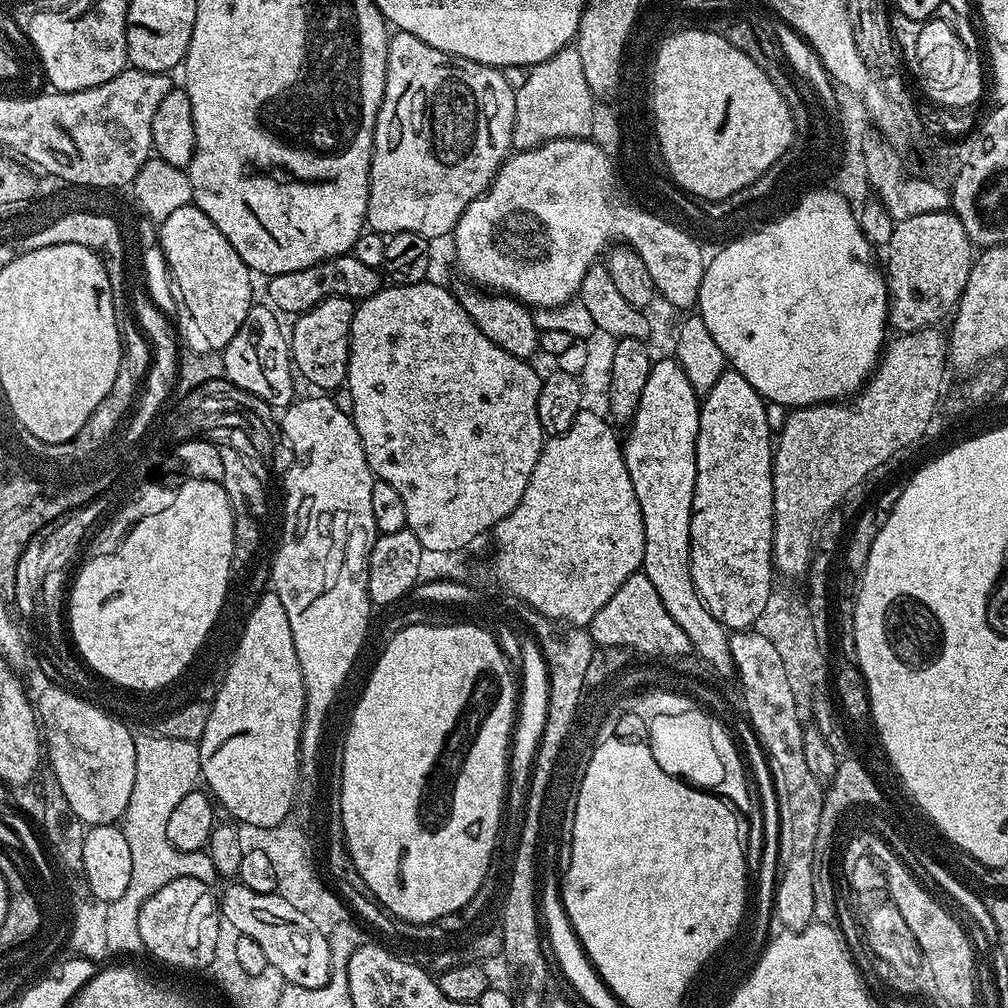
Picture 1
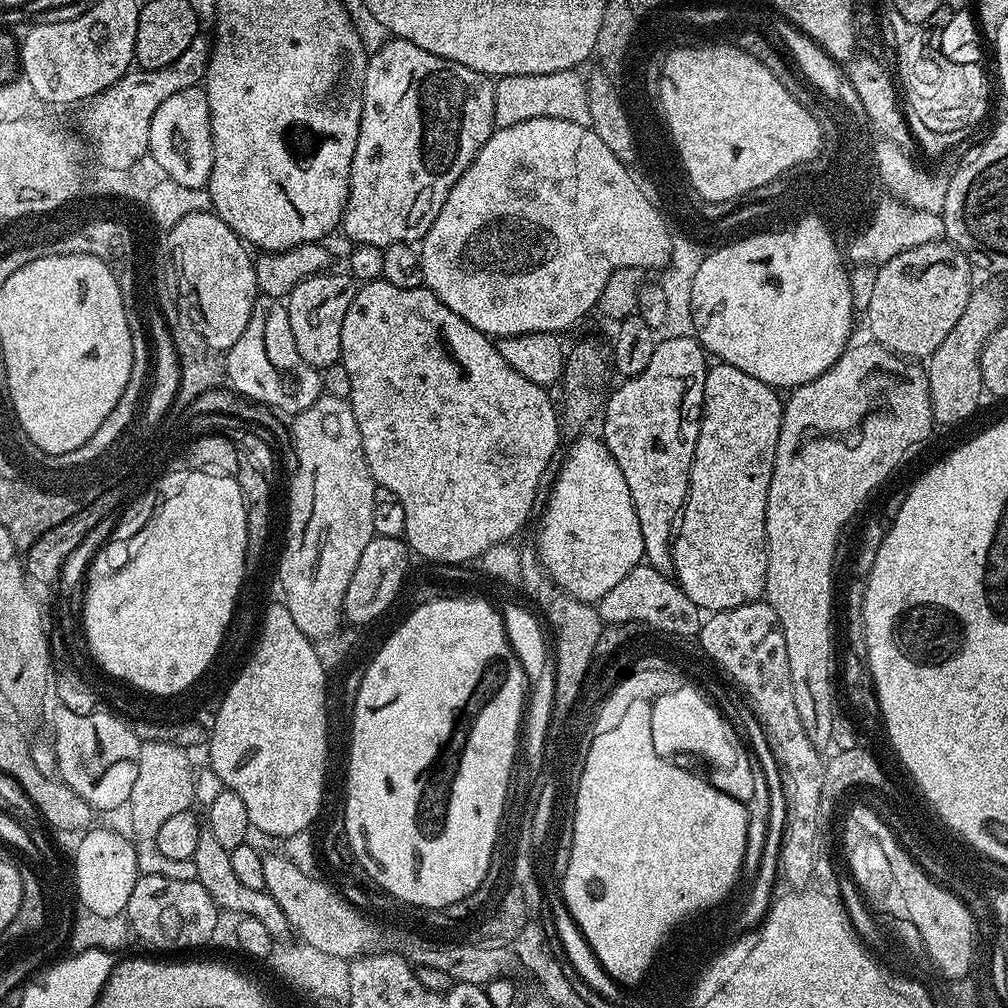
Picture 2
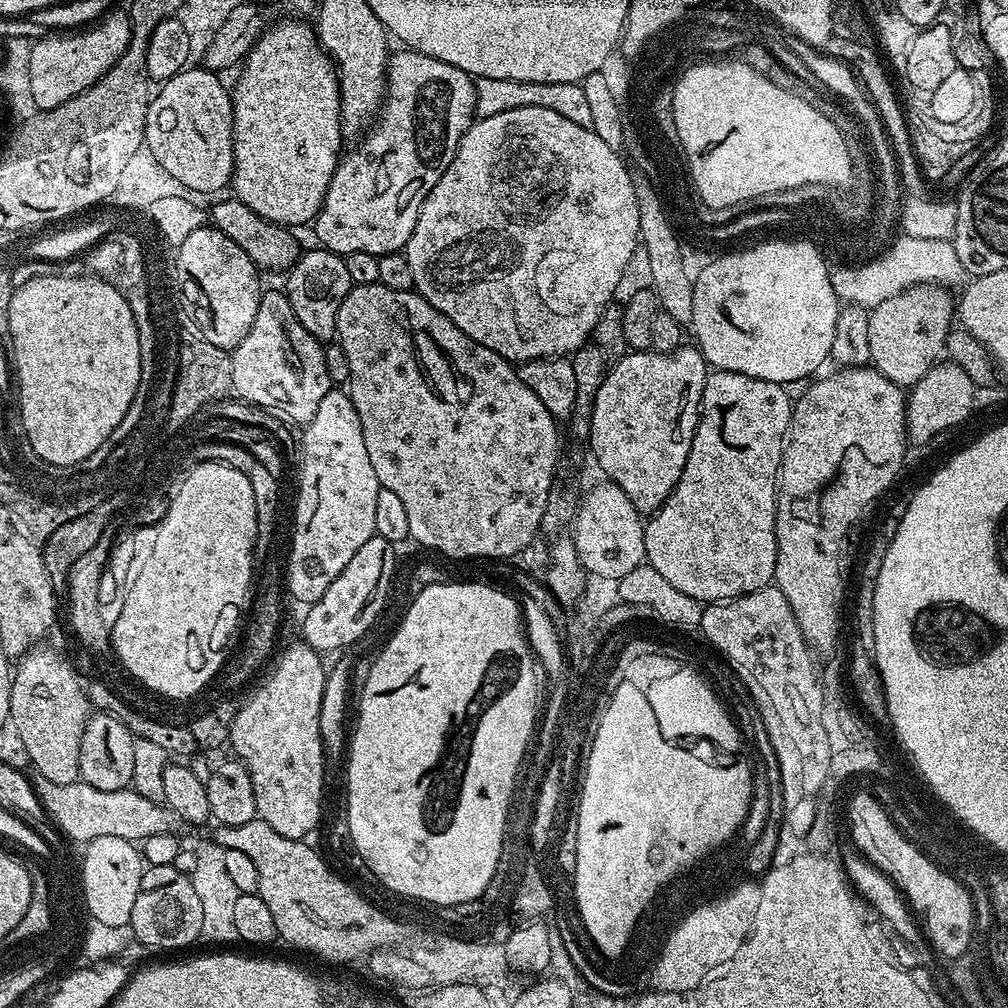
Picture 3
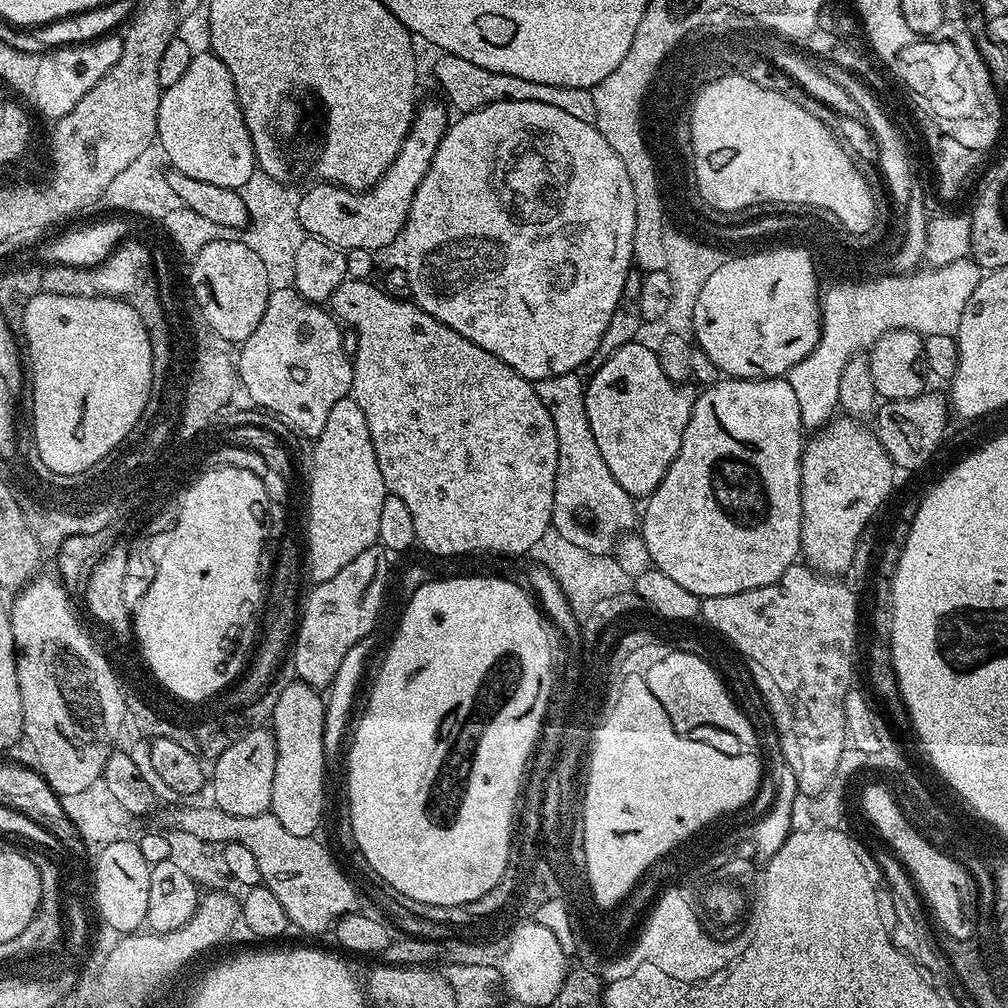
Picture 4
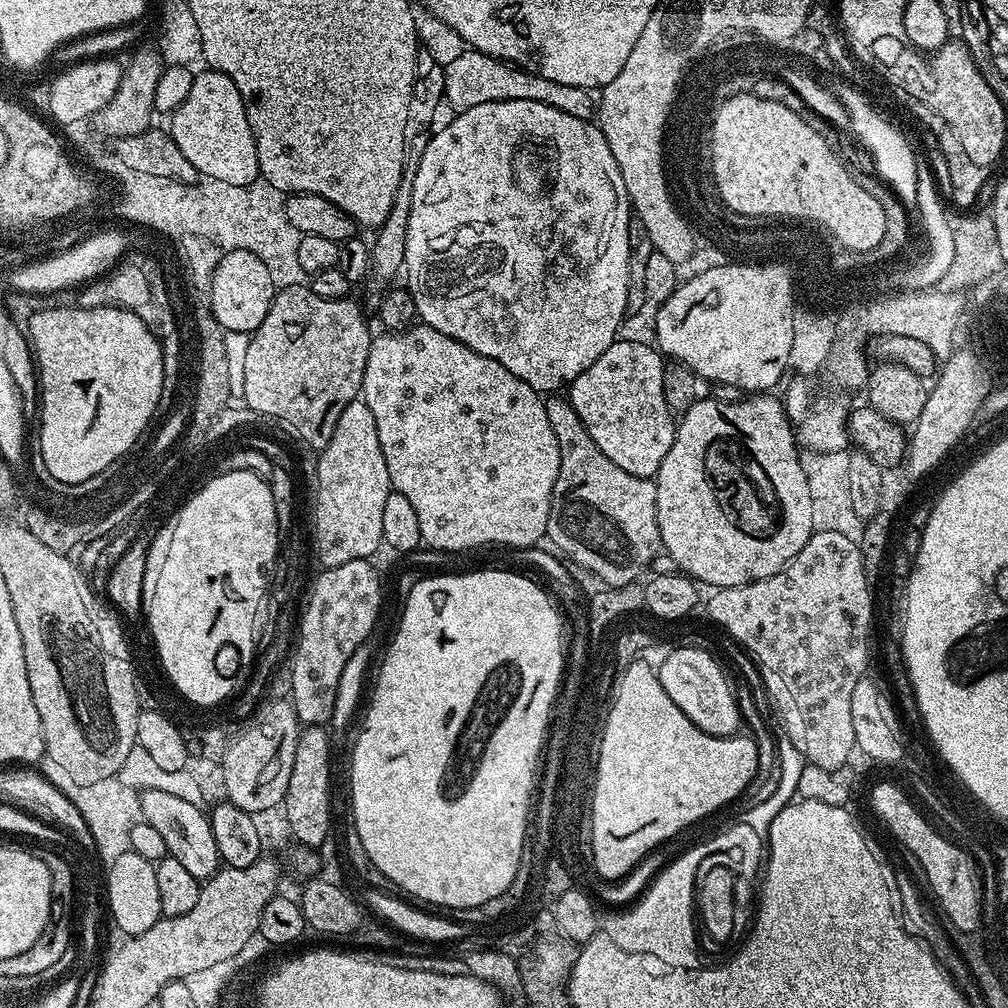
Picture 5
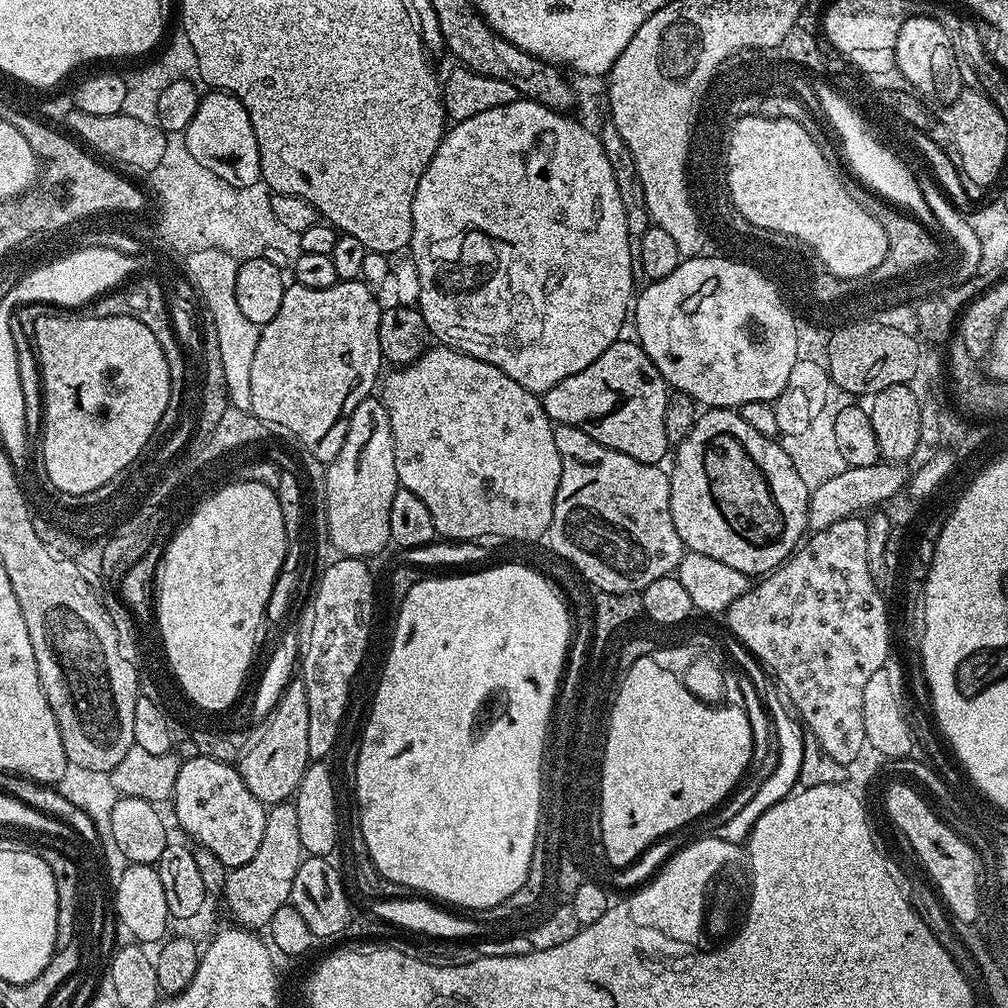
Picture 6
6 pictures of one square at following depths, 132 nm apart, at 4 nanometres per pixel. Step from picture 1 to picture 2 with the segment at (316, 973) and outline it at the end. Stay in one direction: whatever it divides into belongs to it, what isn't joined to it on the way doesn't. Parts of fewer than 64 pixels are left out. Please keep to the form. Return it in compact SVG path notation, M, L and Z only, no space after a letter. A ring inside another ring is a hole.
M208 828L201 829L193 860L197 870L196 879L210 894L219 909L259 918L259 921L270 931L273 941L280 942L280 940L288 939L289 936L291 938L292 929L289 926L289 920L286 918L286 914L283 914L282 908L274 901L273 896L265 890L256 891L251 890L248 886L243 886L235 876L234 870L231 869L229 851L223 848L220 842L217 842L214 834Z

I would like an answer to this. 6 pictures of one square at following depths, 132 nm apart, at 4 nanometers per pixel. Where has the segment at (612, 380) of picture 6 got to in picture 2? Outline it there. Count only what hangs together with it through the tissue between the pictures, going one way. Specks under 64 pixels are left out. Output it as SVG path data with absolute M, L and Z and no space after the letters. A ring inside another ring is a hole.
M695 335L660 340L646 370L620 382L624 384L617 383L602 408L602 439L610 454L614 454L614 462L618 462L618 470L622 470L626 478L626 486L630 486L630 498L638 514L638 526L642 526L644 560L654 570L665 574L673 571L672 541L678 527L678 517L684 510L684 503L688 501L688 479L700 433L709 367L709 357Z

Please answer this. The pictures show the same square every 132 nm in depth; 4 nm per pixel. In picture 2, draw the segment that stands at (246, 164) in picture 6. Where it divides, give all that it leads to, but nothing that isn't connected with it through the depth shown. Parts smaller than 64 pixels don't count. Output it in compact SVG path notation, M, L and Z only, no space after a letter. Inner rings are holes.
M203 87L178 90L178 94L170 94L170 98L166 98L162 106L158 106L158 111L150 122L148 150L167 179L195 188L207 185L214 166L214 142L212 111Z

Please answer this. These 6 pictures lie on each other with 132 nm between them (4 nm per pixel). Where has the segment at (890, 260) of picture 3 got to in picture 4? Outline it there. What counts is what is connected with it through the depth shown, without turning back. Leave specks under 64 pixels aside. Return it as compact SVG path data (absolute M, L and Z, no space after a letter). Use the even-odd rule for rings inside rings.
M965 258L958 262L950 262L950 266L908 272L907 275L882 276L876 279L861 279L859 282L847 282L838 294L833 294L827 302L820 302L820 341L814 350L802 362L795 364L787 372L786 379L790 390L794 390L798 398L798 414L802 418L805 429L819 430L837 415L840 408L839 382L842 372L852 357L859 356L871 349L882 334L894 330L906 329L907 332L919 332L921 337L930 334L946 334L955 337L958 326L962 322L962 310L966 310L966 302L970 302L970 294L978 286L982 269L975 260Z

